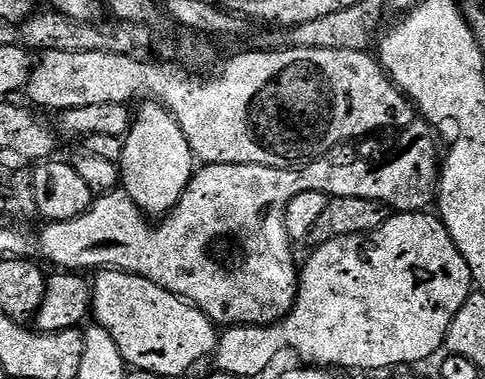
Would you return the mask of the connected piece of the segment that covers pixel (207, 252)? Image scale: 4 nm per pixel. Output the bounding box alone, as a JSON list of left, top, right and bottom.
[41,122,439,326]

